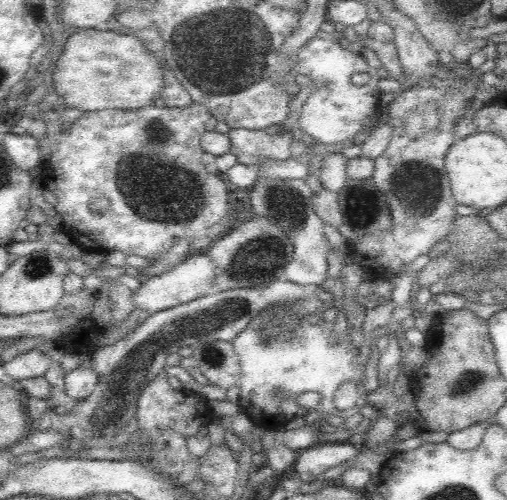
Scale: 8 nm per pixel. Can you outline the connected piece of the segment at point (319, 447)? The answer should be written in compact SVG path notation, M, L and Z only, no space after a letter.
M348 441L322 442L298 451L295 468L299 478L303 483L323 479L324 472L330 467L354 460L360 450L356 447L358 446L352 445Z

